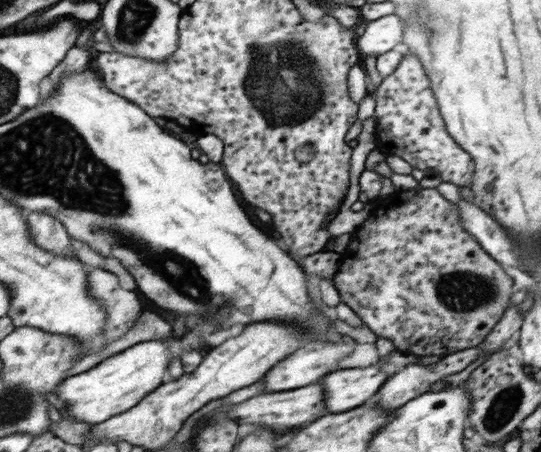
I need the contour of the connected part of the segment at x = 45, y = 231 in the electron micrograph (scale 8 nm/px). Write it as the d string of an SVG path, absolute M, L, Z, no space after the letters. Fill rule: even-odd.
M45 212L31 213L29 223L31 223L32 237L41 248L56 255L66 255L66 257L77 259L71 247L71 235L67 233L67 227L61 220Z

